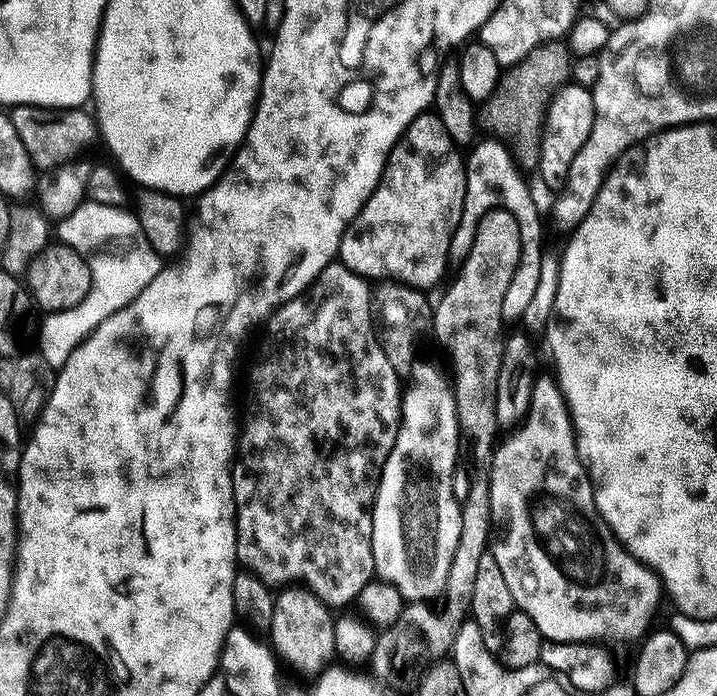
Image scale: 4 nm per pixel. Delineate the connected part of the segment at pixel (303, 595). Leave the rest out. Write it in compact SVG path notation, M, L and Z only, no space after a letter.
M299 587L285 589L275 597L273 620L270 629L271 647L281 661L285 660L296 672L304 676L319 677L333 663L335 652L336 620L327 604L312 592Z

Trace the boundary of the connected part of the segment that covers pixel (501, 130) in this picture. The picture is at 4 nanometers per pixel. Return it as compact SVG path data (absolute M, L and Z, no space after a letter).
M560 42L539 44L526 58L517 64L507 65L500 73L500 84L496 91L478 108L478 124L489 137L500 142L520 139L522 143L533 143L542 122L542 111L547 107L552 93L569 83L572 63L565 45Z

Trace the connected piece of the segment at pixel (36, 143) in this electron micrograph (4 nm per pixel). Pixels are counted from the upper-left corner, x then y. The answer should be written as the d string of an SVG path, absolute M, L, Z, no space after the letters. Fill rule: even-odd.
M17 104L11 109L10 115L14 122L14 130L18 130L18 138L22 138L22 146L26 146L26 154L33 165L40 170L51 170L73 163L75 156L80 156L92 143L98 140L98 125L91 115L84 113L83 107L78 108L39 108L33 104Z

